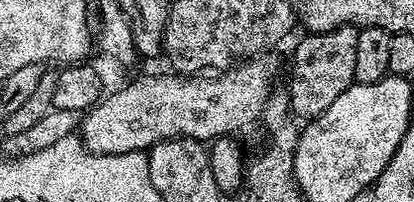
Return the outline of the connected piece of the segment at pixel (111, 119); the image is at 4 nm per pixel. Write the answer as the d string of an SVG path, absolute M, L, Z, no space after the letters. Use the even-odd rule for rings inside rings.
M261 55L251 59L245 59L223 71L217 72L215 75L177 75L175 72L167 71L168 73L156 73L153 77L140 77L137 81L132 81L129 85L124 85L121 89L116 89L105 92L100 100L83 114L78 136L84 143L85 149L89 153L97 153L98 155L122 155L123 153L138 153L147 151L153 145L157 145L159 141L163 141L169 137L189 137L201 143L212 143L216 138L227 137L229 135L236 135L239 129L244 129L247 125L252 125L261 120L264 104L268 101L268 94L273 92L274 85L272 80L276 77L276 61L272 55Z

